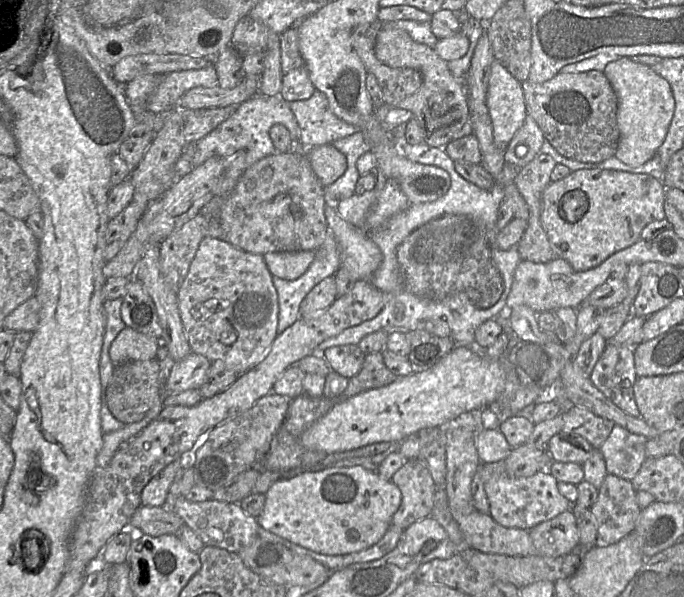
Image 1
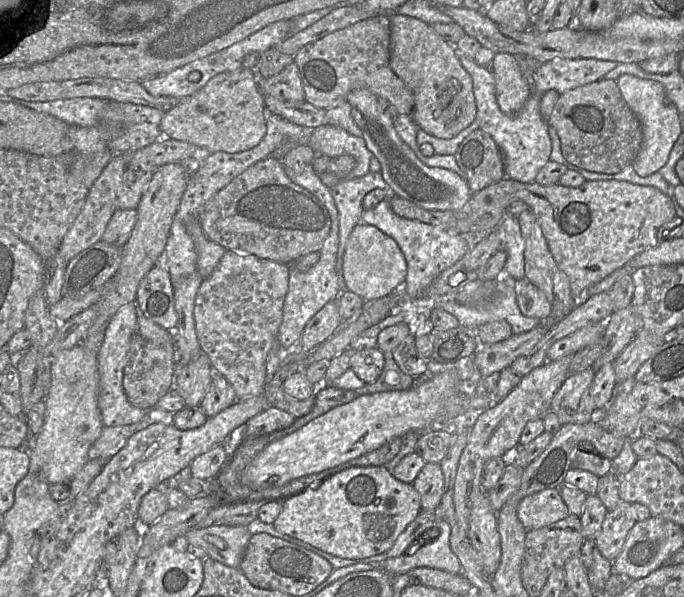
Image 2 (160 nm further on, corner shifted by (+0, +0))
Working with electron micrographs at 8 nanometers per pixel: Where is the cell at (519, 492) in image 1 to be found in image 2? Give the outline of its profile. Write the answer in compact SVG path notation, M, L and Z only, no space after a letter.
M545 489L523 498L517 507L517 516L526 530L549 526L570 514L560 492Z

